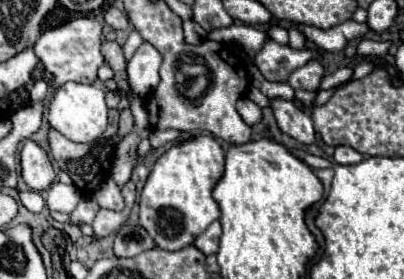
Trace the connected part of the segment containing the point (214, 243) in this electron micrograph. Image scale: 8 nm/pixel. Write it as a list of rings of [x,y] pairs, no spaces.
[[[212,222],[212,224],[208,226],[208,230],[204,230],[204,232],[196,238],[194,246],[196,246],[198,250],[202,250],[204,254],[214,254],[214,252],[218,252],[218,238],[220,238],[220,234],[222,234],[222,228],[218,226],[218,222]]]

